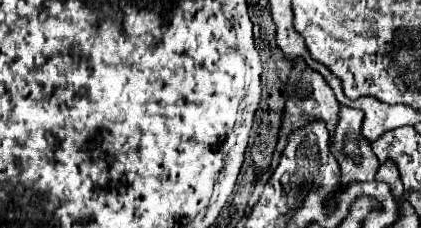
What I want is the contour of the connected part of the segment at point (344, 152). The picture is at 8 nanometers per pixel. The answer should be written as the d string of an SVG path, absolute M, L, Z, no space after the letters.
M339 103L339 123L335 127L331 153L343 169L343 183L373 181L379 159L371 151L371 141L361 133L363 111Z

